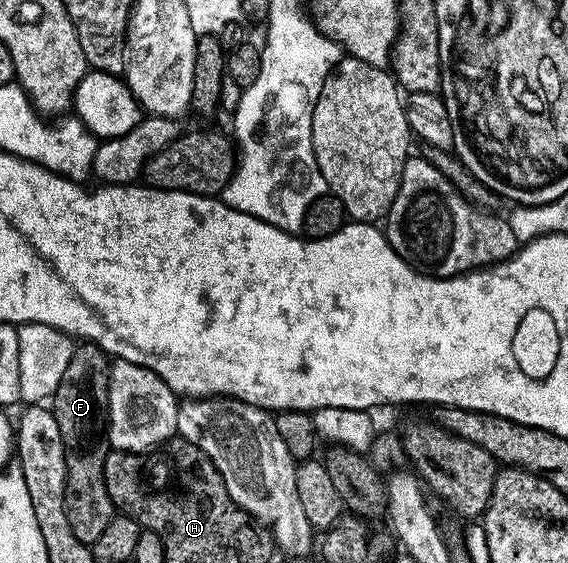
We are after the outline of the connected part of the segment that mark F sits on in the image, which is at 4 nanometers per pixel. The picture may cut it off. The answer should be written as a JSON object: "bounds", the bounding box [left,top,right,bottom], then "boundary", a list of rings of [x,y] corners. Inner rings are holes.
{"bounds":[50,342,114,544],"boundary":[[[81,342],[50,399],[66,449],[66,513],[78,541],[91,544],[110,525],[114,508],[104,480],[108,446],[108,369],[110,357],[95,343]]]}

